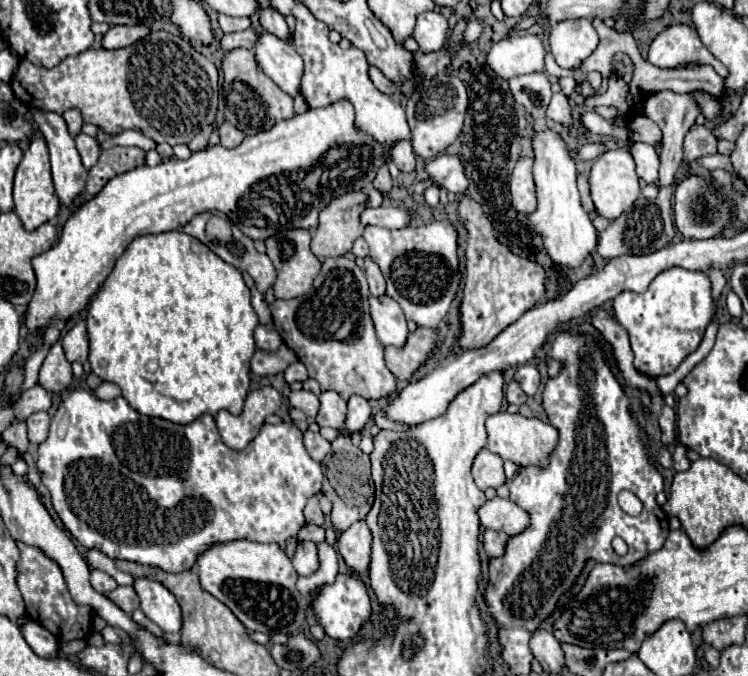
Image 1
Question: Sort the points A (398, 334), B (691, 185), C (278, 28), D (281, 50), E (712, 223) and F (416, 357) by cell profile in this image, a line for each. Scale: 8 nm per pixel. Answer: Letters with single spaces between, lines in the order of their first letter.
A
B E
C
D
F

